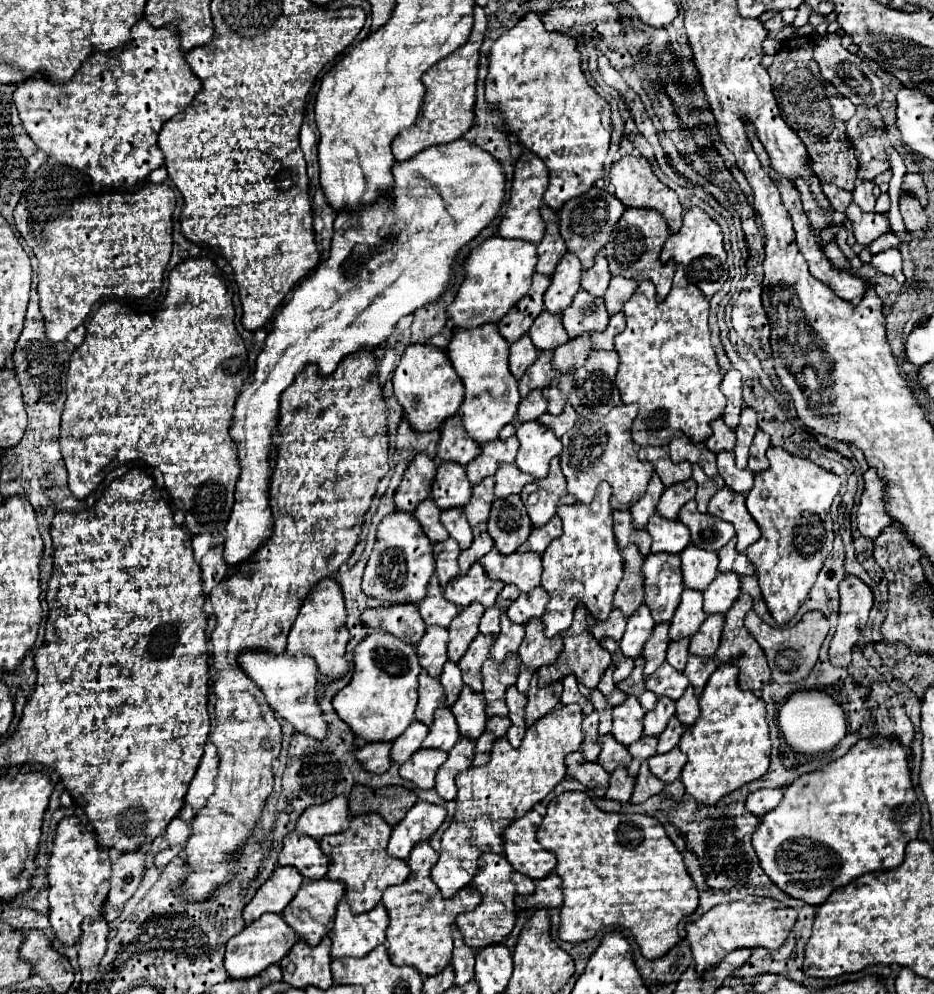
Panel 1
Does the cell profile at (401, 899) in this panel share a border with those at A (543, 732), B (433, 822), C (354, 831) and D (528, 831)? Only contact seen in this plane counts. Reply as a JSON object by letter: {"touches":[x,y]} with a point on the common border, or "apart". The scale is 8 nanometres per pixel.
{"A":{"touches":[438,887]},"B":{"touches":[414,846]},"C":{"touches":[397,884]},"D":"apart"}

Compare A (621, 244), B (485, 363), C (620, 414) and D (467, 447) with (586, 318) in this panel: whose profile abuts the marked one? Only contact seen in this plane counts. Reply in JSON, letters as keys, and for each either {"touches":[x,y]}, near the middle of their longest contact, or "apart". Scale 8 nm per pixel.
{"A":"apart","B":"apart","C":"apart","D":"apart"}

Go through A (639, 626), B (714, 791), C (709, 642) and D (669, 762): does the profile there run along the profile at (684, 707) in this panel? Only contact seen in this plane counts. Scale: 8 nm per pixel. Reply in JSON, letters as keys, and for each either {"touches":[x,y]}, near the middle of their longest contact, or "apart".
{"A":"apart","B":{"touches":[698,715]},"C":"apart","D":"apart"}

